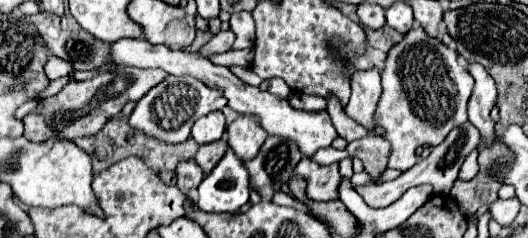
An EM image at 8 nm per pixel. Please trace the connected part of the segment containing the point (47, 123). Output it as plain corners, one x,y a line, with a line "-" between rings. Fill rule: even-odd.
118,66
114,72
94,76
84,82
70,82
56,96
50,96
38,104
38,108
28,114
24,122
24,136
32,142
44,142
48,138
68,138
96,134
104,122
116,116
128,100
140,100
148,88
164,80
164,70
144,70
132,66

